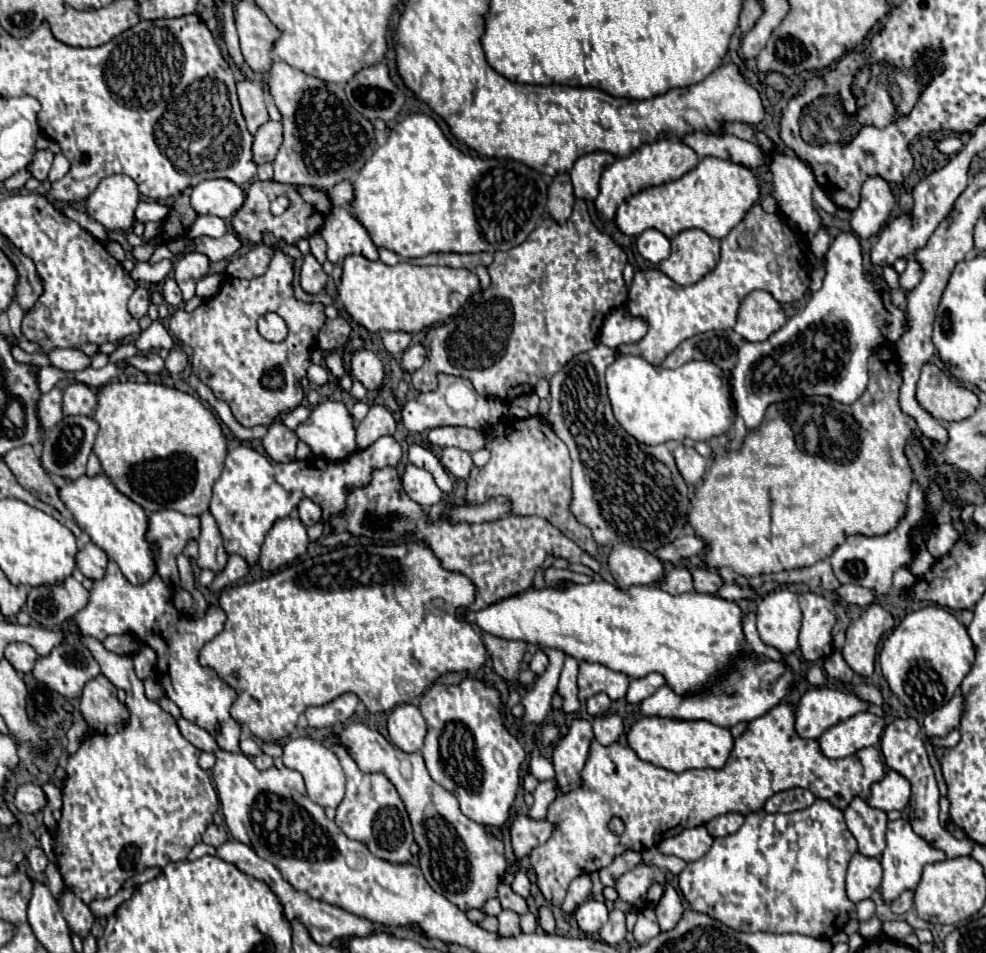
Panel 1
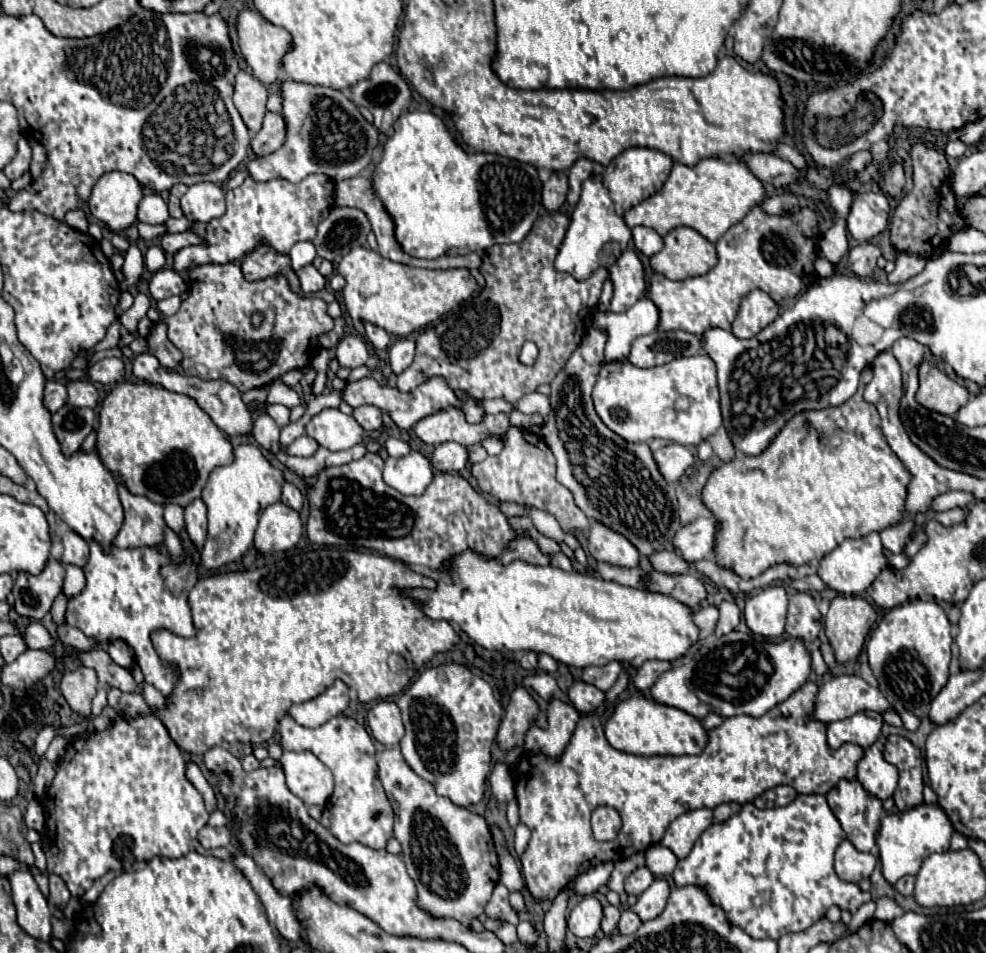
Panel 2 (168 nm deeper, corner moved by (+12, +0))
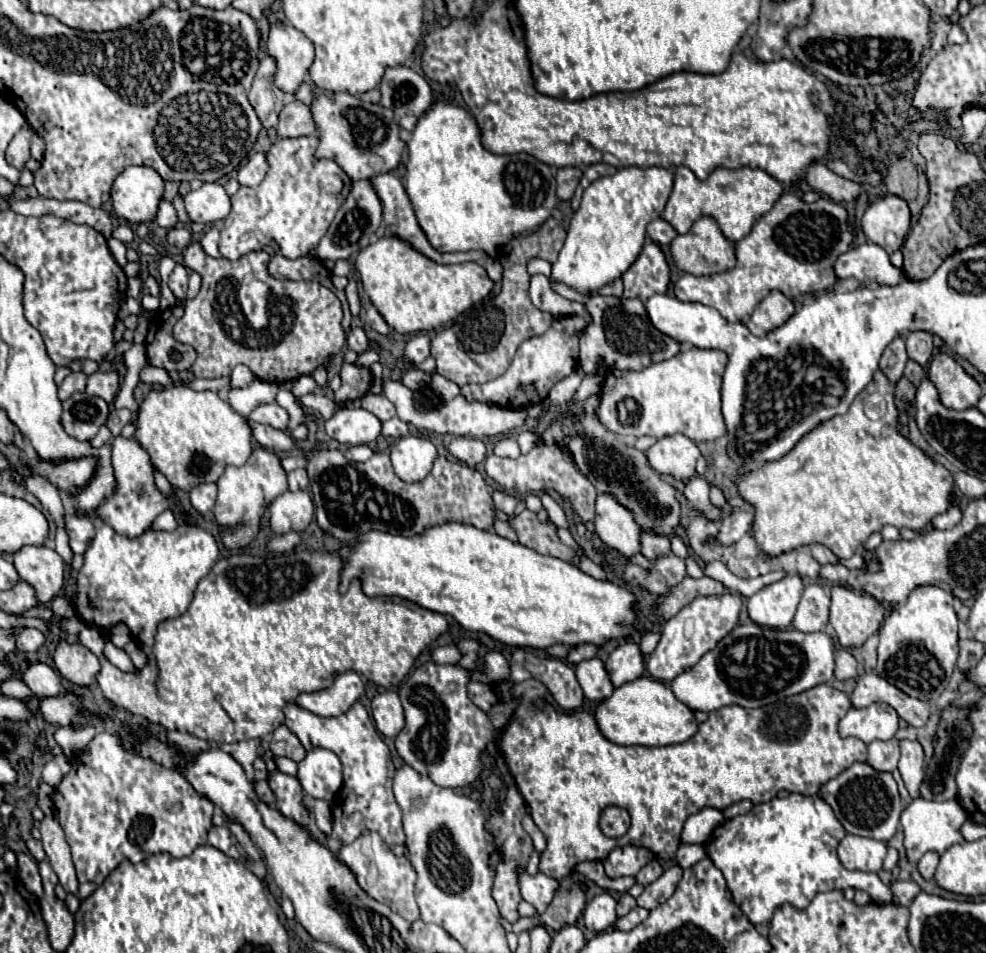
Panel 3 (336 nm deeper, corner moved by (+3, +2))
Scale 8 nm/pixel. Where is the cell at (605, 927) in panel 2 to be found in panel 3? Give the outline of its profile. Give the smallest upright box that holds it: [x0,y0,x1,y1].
[616,893,636,917]

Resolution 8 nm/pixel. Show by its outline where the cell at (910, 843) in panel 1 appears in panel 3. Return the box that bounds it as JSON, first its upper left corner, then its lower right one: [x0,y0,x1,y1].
[900,797,966,861]

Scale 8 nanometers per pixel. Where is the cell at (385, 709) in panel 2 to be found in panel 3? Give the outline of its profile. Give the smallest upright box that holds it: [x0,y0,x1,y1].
[372,691,404,737]

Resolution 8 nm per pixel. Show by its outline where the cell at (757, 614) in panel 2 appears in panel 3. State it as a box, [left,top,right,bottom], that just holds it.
[748,575,800,629]

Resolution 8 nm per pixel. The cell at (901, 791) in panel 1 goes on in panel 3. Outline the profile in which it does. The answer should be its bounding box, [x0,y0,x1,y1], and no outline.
[868,739,900,771]

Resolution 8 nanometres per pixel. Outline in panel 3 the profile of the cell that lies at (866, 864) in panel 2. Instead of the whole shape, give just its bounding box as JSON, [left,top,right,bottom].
[838,833,886,873]

